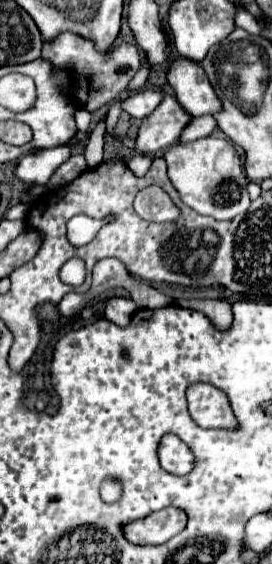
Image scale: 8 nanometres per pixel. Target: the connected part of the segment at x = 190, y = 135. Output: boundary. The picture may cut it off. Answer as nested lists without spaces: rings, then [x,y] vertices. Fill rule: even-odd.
[[[201,116],[201,118],[191,118],[191,122],[185,126],[183,134],[181,134],[181,142],[191,142],[197,138],[205,138],[211,136],[215,130],[217,122],[213,116]]]

